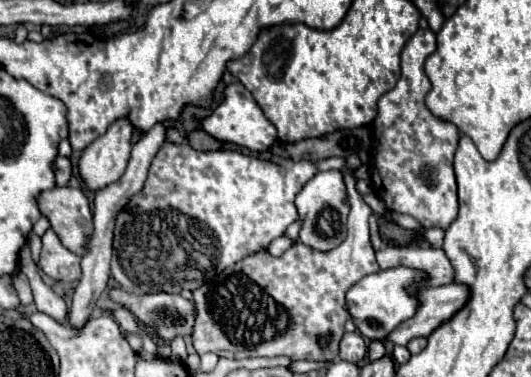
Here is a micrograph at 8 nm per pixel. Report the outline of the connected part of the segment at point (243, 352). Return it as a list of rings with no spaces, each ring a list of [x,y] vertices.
[[[345,174],[349,192],[349,234],[347,238],[329,252],[313,252],[313,248],[297,242],[283,256],[275,258],[263,248],[245,260],[225,268],[211,282],[193,290],[195,326],[193,326],[193,348],[197,352],[215,352],[225,358],[257,358],[257,356],[289,356],[293,360],[337,360],[339,340],[343,336],[345,320],[349,312],[345,308],[347,290],[357,284],[363,276],[379,272],[375,250],[369,240],[369,216],[373,210],[363,202],[355,190],[355,178]]]

